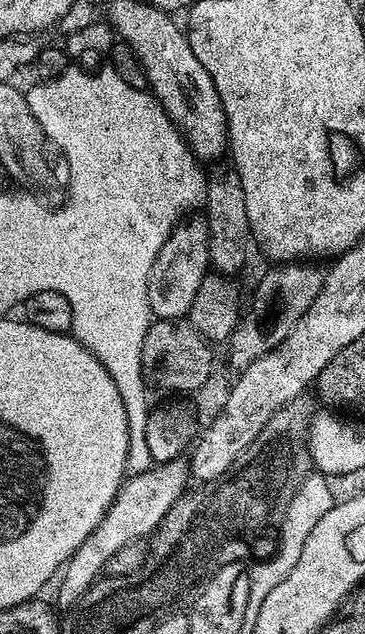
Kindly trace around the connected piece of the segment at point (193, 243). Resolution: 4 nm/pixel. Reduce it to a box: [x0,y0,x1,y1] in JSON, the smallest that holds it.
[148,218,211,321]

